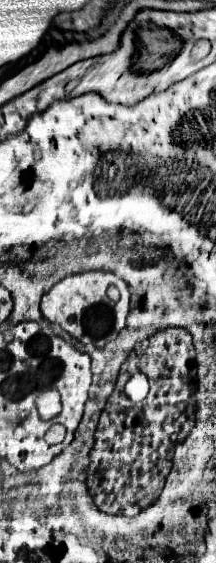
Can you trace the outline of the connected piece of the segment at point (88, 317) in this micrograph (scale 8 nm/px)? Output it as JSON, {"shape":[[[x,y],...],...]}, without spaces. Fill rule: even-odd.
{"shape":[[[79,272],[63,278],[57,282],[41,300],[41,312],[51,324],[59,324],[63,330],[67,330],[73,338],[77,338],[83,344],[95,344],[103,346],[117,338],[117,334],[125,328],[125,318],[129,314],[129,290],[127,284],[117,278],[113,272]],[[107,286],[117,286],[121,292],[121,298],[117,302],[109,300],[105,290]]]}

